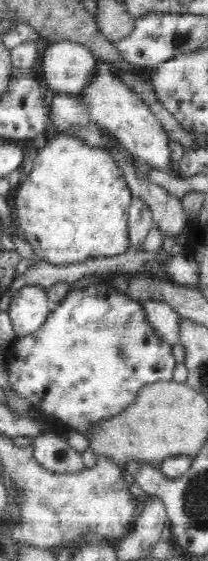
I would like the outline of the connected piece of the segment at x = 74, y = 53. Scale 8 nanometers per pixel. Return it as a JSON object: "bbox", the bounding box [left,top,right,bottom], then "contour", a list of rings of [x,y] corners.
{"bbox":[36,39,97,94],"contour":[[[62,39],[44,46],[36,73],[54,93],[79,94],[93,79],[97,64],[88,46]]]}

